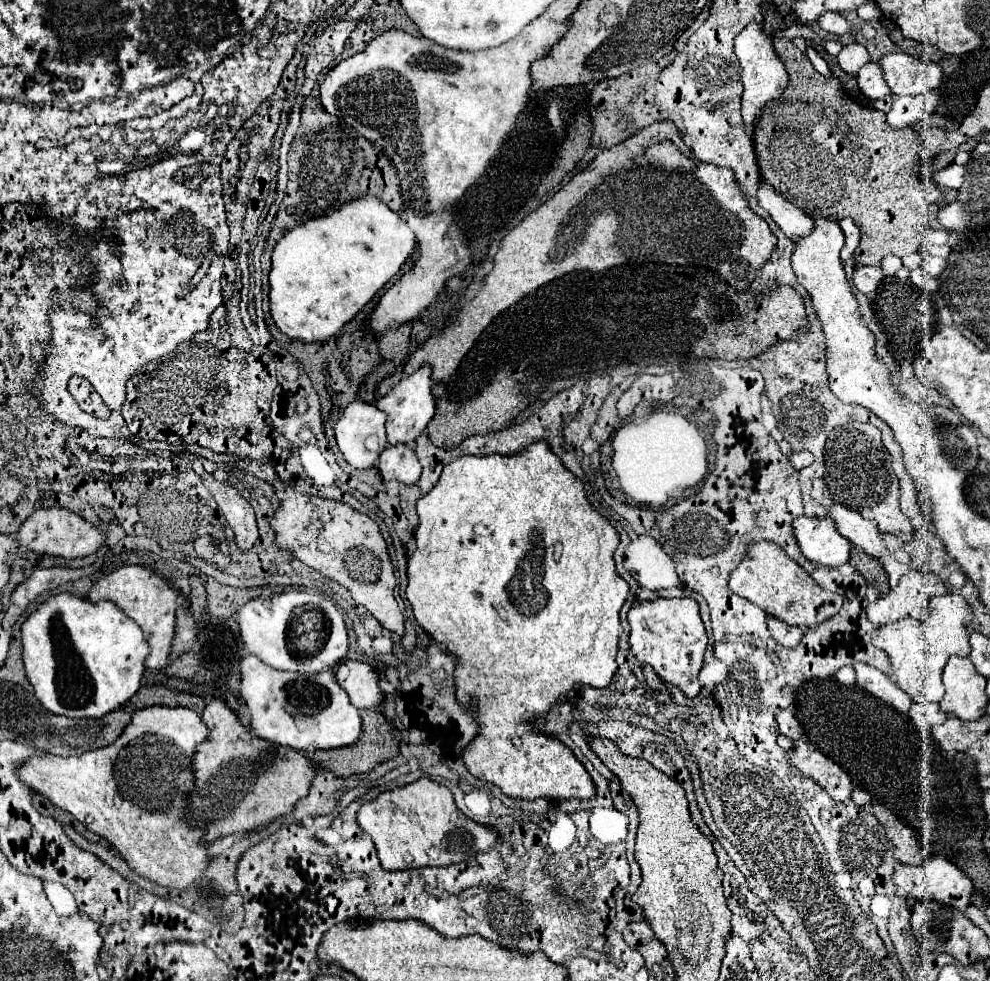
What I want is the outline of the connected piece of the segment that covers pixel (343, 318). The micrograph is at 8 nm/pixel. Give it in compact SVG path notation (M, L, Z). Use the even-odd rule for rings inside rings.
M359 195L331 215L293 227L277 241L271 255L269 309L275 325L299 341L323 341L335 335L399 273L413 249L413 231L375 195Z

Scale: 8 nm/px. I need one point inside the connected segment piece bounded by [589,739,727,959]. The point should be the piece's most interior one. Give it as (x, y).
(679, 868)

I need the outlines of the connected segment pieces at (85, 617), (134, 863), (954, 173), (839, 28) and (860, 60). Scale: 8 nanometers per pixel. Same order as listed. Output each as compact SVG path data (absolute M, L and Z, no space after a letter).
M69 593L49 597L23 629L23 661L39 703L65 717L101 717L125 705L141 687L149 645L141 627L115 603L91 603Z
M153 705L133 713L131 723L111 745L71 757L57 757L49 753L33 757L21 765L19 775L23 783L29 783L29 787L47 797L53 805L69 811L75 819L87 825L89 831L107 839L137 875L161 887L187 889L197 877L201 877L207 871L211 863L207 841L203 839L205 829L193 827L185 817L185 811L189 807L189 793L195 789L195 747L207 737L209 727L193 709Z
M953 163L953 165L949 165L949 167L941 169L941 171L937 171L933 179L935 179L939 185L957 191L957 189L961 187L961 183L963 183L963 175L965 175L965 167Z
M825 11L819 17L819 27L823 31L831 31L837 37L845 37L845 35L855 35L853 33L853 23L849 19L845 19L841 13L835 11Z
M851 43L851 45L845 45L841 49L841 53L837 55L837 63L839 67L849 73L849 75L857 75L859 69L869 61L869 53L863 45L859 43Z

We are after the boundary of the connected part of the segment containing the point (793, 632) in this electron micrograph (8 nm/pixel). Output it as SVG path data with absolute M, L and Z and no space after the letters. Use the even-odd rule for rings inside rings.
M767 617L767 629L771 631L771 637L775 639L775 643L783 647L797 647L803 635L801 627L791 627L785 621L779 621L775 617Z

